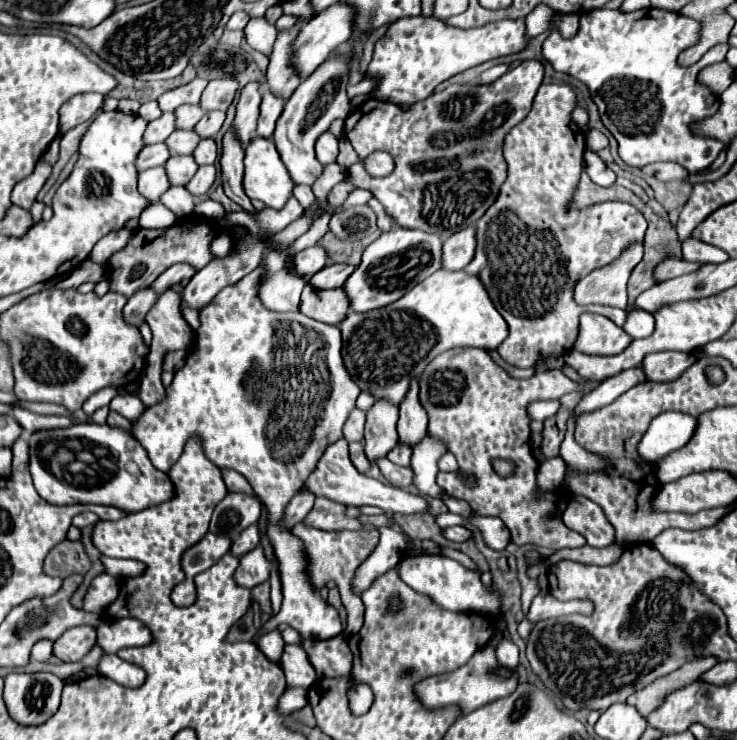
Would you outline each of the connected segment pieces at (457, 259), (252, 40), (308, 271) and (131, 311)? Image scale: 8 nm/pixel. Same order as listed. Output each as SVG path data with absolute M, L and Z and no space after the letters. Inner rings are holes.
M463 228L443 242L443 270L463 270L475 254L475 228Z
M251 18L249 24L245 26L245 38L247 44L259 52L263 52L265 56L271 54L271 44L275 42L277 30L275 26L267 24L265 18Z
M313 246L313 248L307 248L295 256L293 272L299 276L311 276L311 274L319 272L325 264L327 264L325 250L321 246Z
M145 288L145 290L139 290L137 294L133 294L123 308L123 316L125 316L127 324L139 328L145 322L145 316L151 310L151 306L155 304L155 300L157 300L157 294L151 288Z

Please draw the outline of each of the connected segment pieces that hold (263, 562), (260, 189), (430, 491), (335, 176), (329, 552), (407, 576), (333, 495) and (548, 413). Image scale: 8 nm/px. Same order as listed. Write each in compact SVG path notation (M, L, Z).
M257 546L239 558L239 568L235 570L235 582L243 588L253 588L269 578L271 562L265 558L263 548Z
M255 136L247 146L243 190L249 198L257 198L265 206L277 210L289 200L293 180L271 138Z
M425 436L415 448L413 448L413 458L411 458L411 470L413 470L413 488L419 490L419 494L439 498L443 492L435 484L435 476L439 472L437 460L445 454L445 444Z
M329 164L323 168L323 174L313 184L313 193L320 204L325 201L327 194L331 192L331 188L341 182L343 176L345 176L345 168L341 168L339 164Z
M299 522L293 528L295 536L307 544L307 560L311 560L311 584L315 584L315 590L321 590L323 584L335 582L341 594L341 600L347 612L347 625L345 632L347 635L354 635L359 632L363 626L365 606L359 598L351 592L351 578L355 568L371 554L375 544L379 542L379 532L375 526L363 526L361 532L325 532L317 528L309 528L303 522Z
M417 554L417 556L403 556L397 564L399 578L413 588L417 594L429 596L437 606L451 612L483 612L483 614L497 614L499 610L499 596L491 592L491 588L483 588L479 572L471 572L463 568L459 562L435 556L435 554Z
M343 438L337 440L335 444L331 444L325 450L325 454L321 456L317 468L307 478L305 488L311 488L311 492L315 496L327 496L329 500L335 500L335 502L345 504L345 506L369 504L369 506L377 506L381 510L387 510L389 514L397 514L397 512L415 514L415 512L425 512L427 510L427 502L421 496L405 492L405 490L399 490L399 488L395 488L395 486L391 486L387 482L367 480L367 476L359 474L355 470L355 466L351 464L351 460L349 460L349 448L347 448L347 442Z
M547 400L547 402L529 404L527 412L529 412L531 420L541 420L543 422L543 420L551 418L557 412L557 408L559 408L559 400Z

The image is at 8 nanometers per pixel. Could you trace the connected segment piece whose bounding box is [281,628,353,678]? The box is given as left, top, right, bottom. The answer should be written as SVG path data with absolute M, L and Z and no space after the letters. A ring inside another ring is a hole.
M287 628L283 630L285 644L299 644L309 656L311 666L317 672L317 678L349 678L353 656L343 636L333 640L301 640L301 636Z

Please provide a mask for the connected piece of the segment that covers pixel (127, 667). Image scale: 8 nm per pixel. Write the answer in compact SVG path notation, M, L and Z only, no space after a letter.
M105 654L101 658L97 670L99 670L99 674L115 680L121 686L137 688L137 686L141 686L145 682L145 670L141 666L125 662L115 654Z

